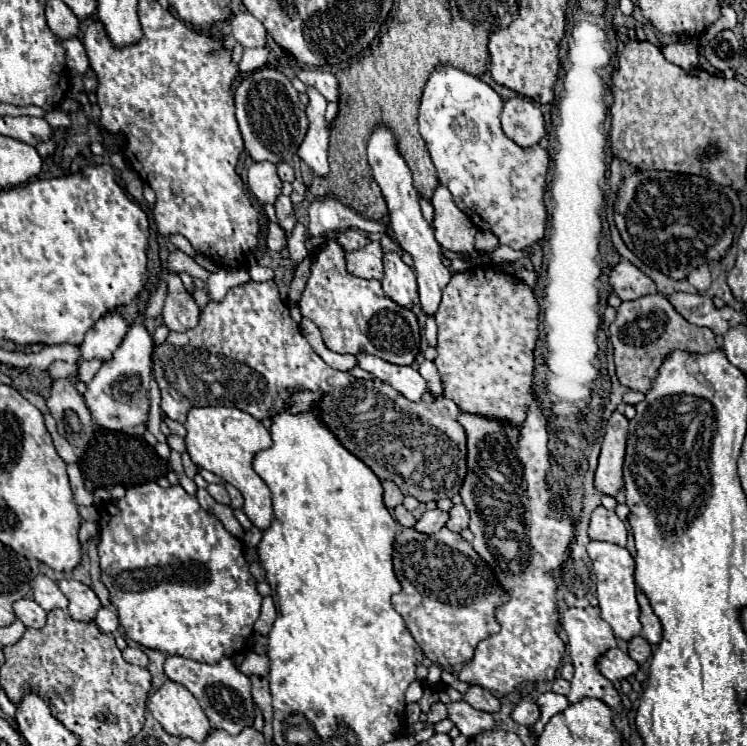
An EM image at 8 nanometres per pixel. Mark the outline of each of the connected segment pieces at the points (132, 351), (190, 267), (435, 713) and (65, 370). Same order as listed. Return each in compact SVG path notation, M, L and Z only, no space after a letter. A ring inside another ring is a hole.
M131 325L119 349L109 361L101 365L93 381L87 385L85 403L99 427L111 431L123 431L129 435L141 435L149 413L149 381L151 381L151 353L153 335L145 325Z
M171 251L169 257L167 257L167 263L165 263L165 271L169 273L181 273L181 271L187 271L191 273L193 277L199 277L203 281L207 281L209 277L209 271L205 271L203 267L199 267L189 255L185 255L183 251Z
M435 703L427 713L427 723L435 725L437 721L443 721L443 719L447 719L447 707L443 703Z
M55 361L55 363L49 365L47 371L49 371L51 379L55 381L55 379L61 379L61 377L69 377L75 371L75 367L71 363L65 363L65 361Z

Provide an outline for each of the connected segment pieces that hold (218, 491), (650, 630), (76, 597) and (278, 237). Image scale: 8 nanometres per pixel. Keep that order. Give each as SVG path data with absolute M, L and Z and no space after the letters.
M211 483L211 485L207 487L207 491L209 491L209 495L211 495L217 503L229 505L229 493L227 493L225 485L215 485L215 483Z
M639 591L637 593L637 601L639 601L639 605L641 605L641 623L643 623L643 629L641 629L641 637L643 639L647 639L651 645L657 645L659 641L661 641L661 621L657 619L657 615L653 613L653 609L651 609L651 605L649 605L649 601L647 601L647 597Z
M61 579L57 581L63 595L69 599L69 615L77 621L93 621L97 611L101 609L101 601L93 593L91 587L83 585L75 579Z
M271 223L269 231L267 231L267 247L271 251L281 251L281 247L285 247L285 245L287 245L287 237L285 237L283 229L277 223Z

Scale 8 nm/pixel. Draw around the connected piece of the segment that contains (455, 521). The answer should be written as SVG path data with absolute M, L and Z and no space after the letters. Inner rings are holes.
M453 505L453 509L449 511L449 523L447 523L447 527L451 529L451 531L461 531L461 529L465 529L467 525L469 525L469 511L467 511L467 507L465 505Z

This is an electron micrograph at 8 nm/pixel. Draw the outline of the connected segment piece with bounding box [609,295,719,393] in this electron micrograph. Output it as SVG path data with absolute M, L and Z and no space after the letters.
M647 295L621 303L615 321L609 325L609 335L615 349L613 357L619 383L641 393L647 393L647 389L651 389L651 381L655 379L655 373L667 353L675 349L689 353L709 353L719 347L711 329L687 323L679 313L675 313L671 303L663 295Z

